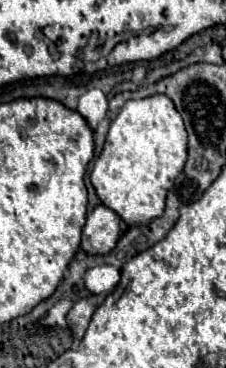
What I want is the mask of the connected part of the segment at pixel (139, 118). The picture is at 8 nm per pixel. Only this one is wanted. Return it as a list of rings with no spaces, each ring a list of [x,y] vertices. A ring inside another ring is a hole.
[[[166,95],[132,99],[124,103],[118,117],[112,121],[110,131],[106,135],[104,149],[90,173],[90,183],[94,185],[102,205],[110,207],[128,227],[134,227],[134,225],[150,223],[164,213],[166,195],[174,185],[174,179],[182,171],[184,163],[186,163],[186,129],[172,101]]]

